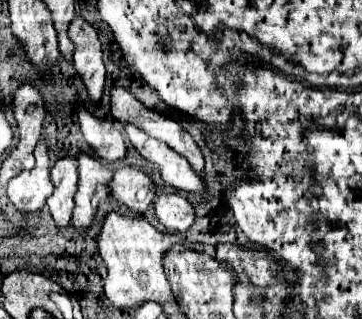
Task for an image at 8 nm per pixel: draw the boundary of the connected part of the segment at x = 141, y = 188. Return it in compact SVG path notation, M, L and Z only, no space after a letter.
M119 167L109 183L109 193L135 213L145 211L155 199L155 187L147 187L147 175L135 167Z

